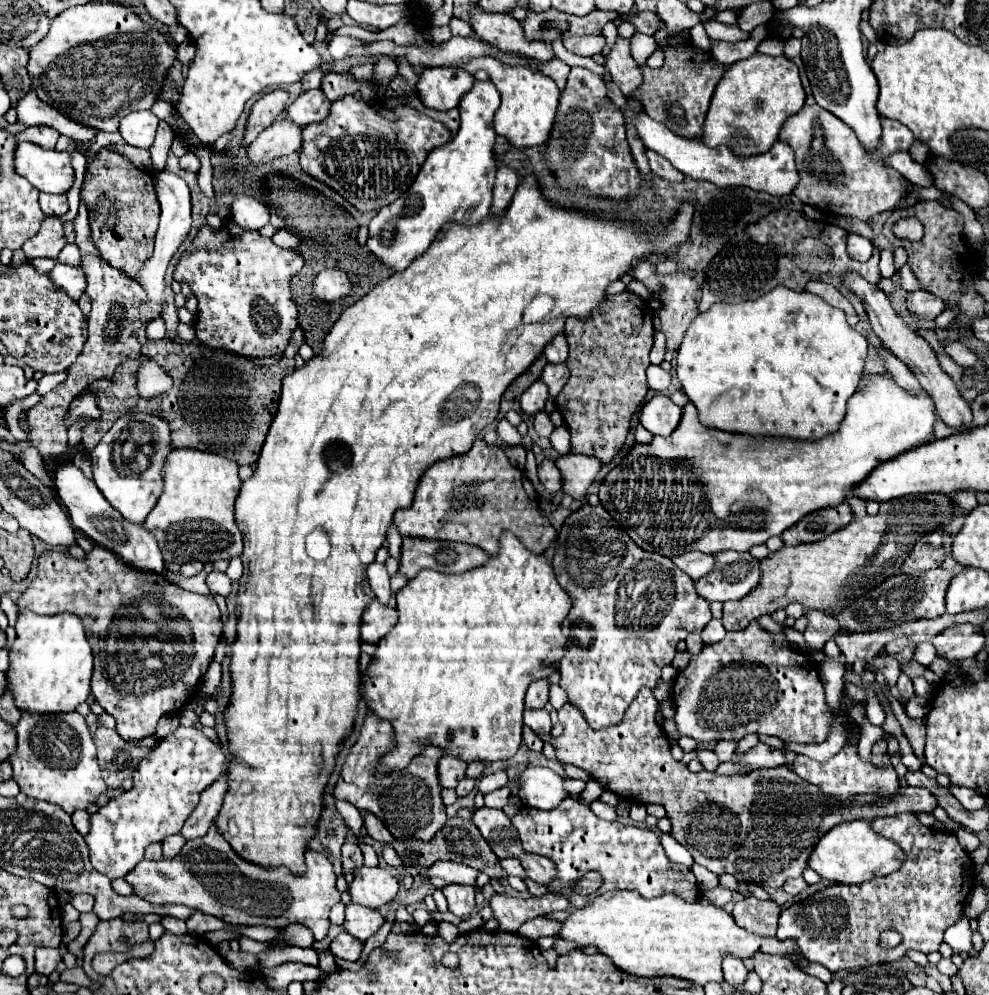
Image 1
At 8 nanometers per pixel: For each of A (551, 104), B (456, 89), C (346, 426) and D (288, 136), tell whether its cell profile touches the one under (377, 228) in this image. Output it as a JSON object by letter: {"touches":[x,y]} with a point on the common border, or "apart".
{"A":{"touches":[498,107]},"B":{"touches":[465,94]},"C":{"touches":[437,234]},"D":"apart"}

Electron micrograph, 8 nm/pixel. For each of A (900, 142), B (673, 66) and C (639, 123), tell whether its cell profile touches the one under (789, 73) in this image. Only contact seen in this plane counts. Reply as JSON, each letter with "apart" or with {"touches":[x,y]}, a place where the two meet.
{"A":{"touches":[788,119]},"B":{"touches":[710,101]},"C":{"touches":[732,151]}}

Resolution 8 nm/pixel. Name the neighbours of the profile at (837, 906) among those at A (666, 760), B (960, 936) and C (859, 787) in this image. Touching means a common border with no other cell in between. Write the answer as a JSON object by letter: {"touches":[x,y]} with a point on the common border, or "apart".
{"A":{"touches":[892,814]},"B":{"touches":[951,925]},"C":"apart"}

